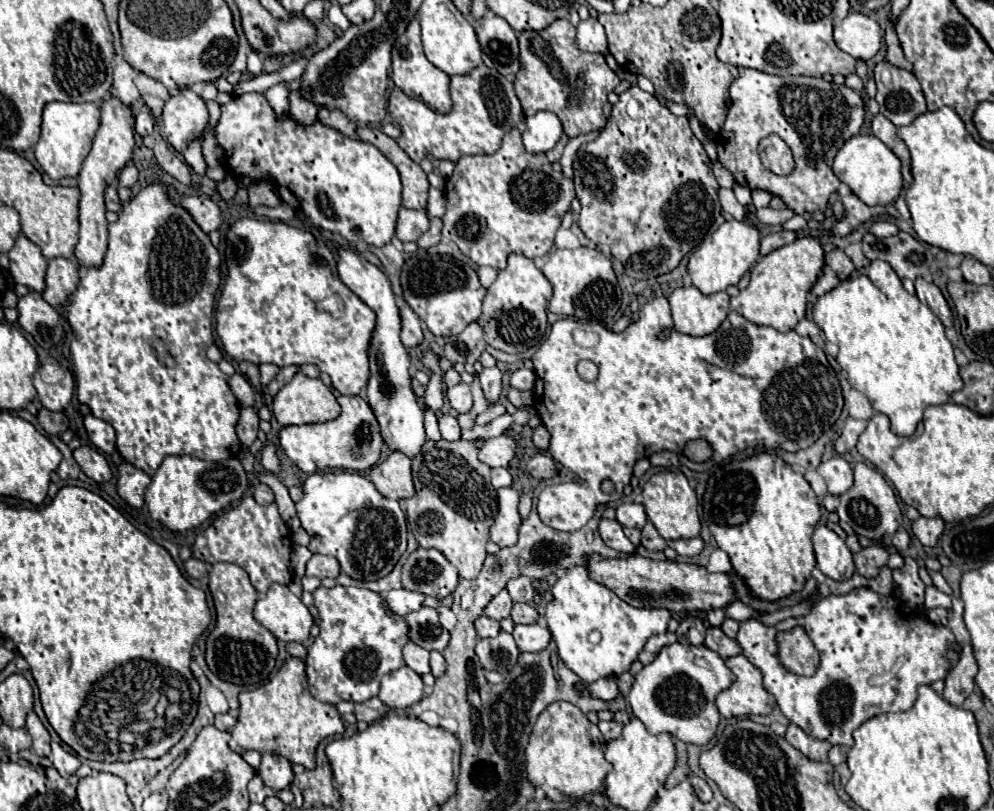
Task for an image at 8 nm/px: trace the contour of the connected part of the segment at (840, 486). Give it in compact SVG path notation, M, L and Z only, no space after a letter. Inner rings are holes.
M840 455L824 459L818 465L818 473L826 481L828 493L832 493L836 497L842 495L842 493L846 493L852 487L852 467Z

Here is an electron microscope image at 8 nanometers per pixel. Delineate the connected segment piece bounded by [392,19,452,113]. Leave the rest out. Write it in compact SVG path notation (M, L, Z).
M412 19L406 27L406 31L396 39L394 47L392 47L392 81L406 93L412 95L420 101L424 101L428 107L432 107L434 111L450 111L452 109L452 101L448 99L448 75L444 71L440 71L438 67L434 67L424 51L422 51L422 41L420 41L420 25L418 19Z

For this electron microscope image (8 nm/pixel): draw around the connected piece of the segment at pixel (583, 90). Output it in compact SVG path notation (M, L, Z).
M556 19L542 31L518 33L520 71L514 81L524 115L532 117L536 111L552 111L562 121L564 135L570 139L604 127L602 105L606 103L606 95L620 83L620 77L606 65L604 55L580 51L574 37L576 27L568 19Z

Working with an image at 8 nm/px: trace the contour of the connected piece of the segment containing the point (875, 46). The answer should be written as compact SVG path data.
M850 11L848 17L834 27L836 45L848 55L862 61L872 59L880 51L882 37L884 33L880 25L858 11Z

